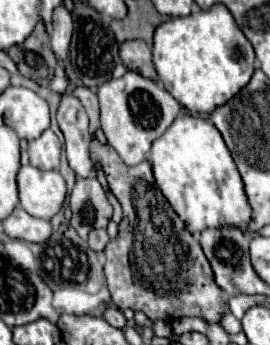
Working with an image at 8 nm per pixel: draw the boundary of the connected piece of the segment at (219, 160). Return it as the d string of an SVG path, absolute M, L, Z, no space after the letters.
M179 116L165 134L153 142L147 160L153 166L157 186L191 234L201 234L207 228L227 224L237 228L249 226L253 208L249 206L241 174L221 132L217 132L209 120Z

